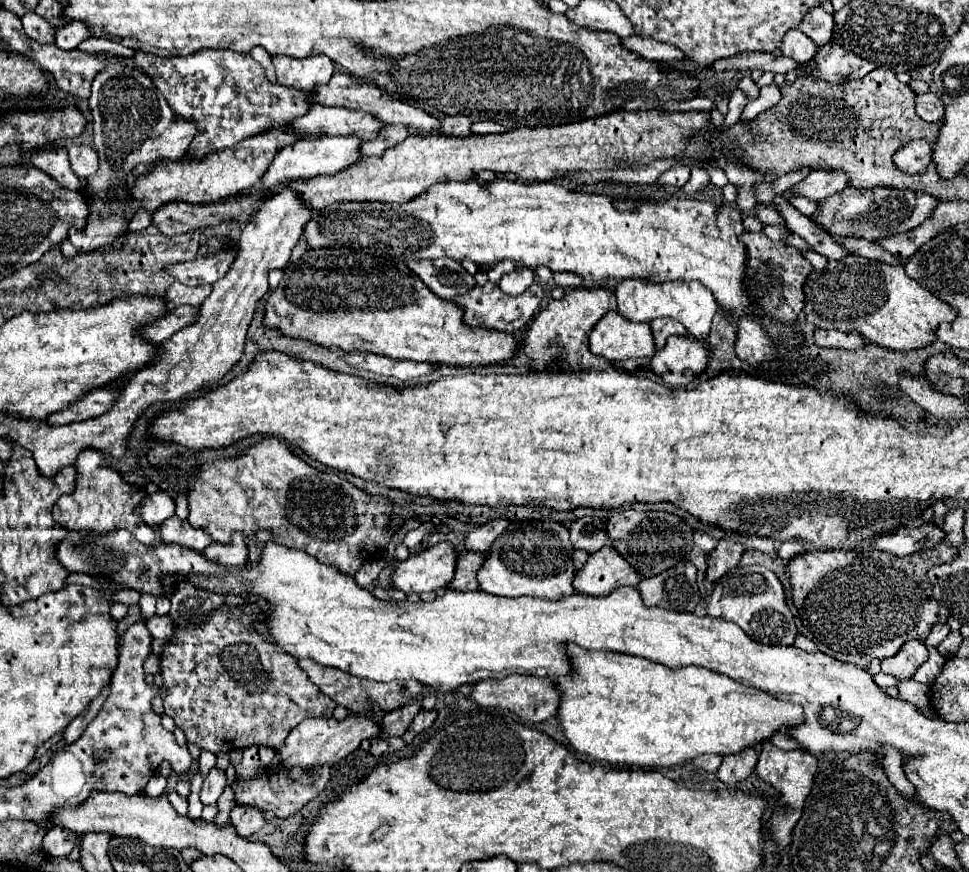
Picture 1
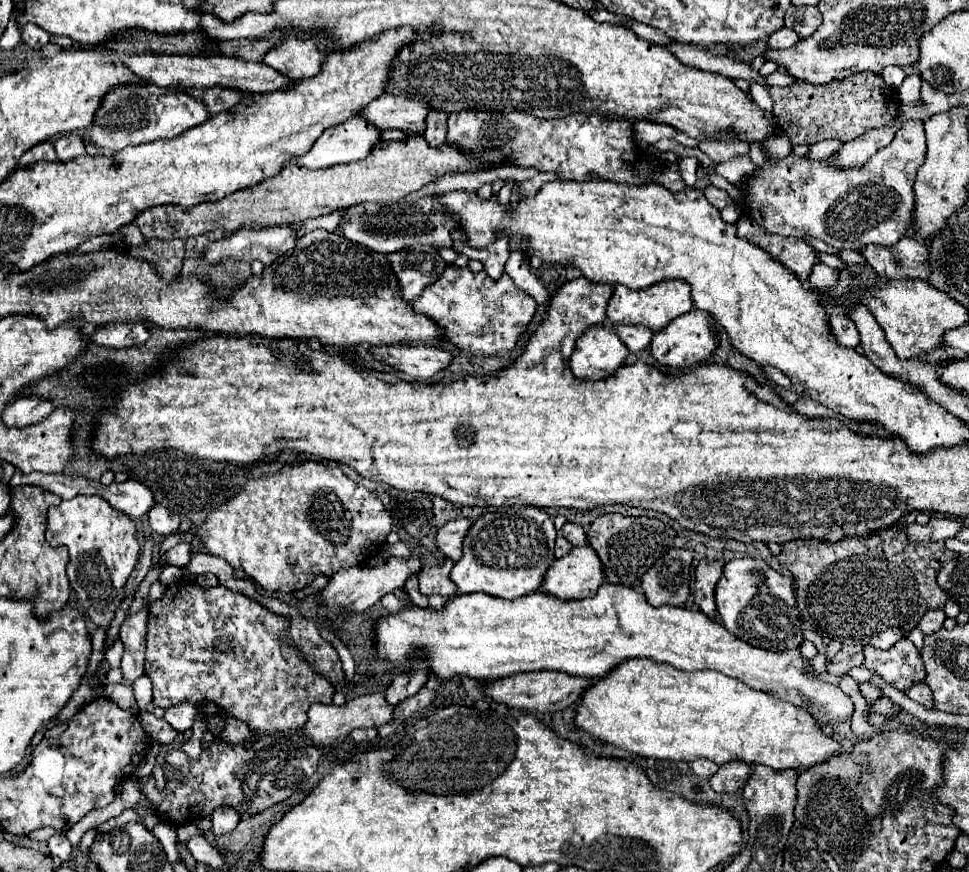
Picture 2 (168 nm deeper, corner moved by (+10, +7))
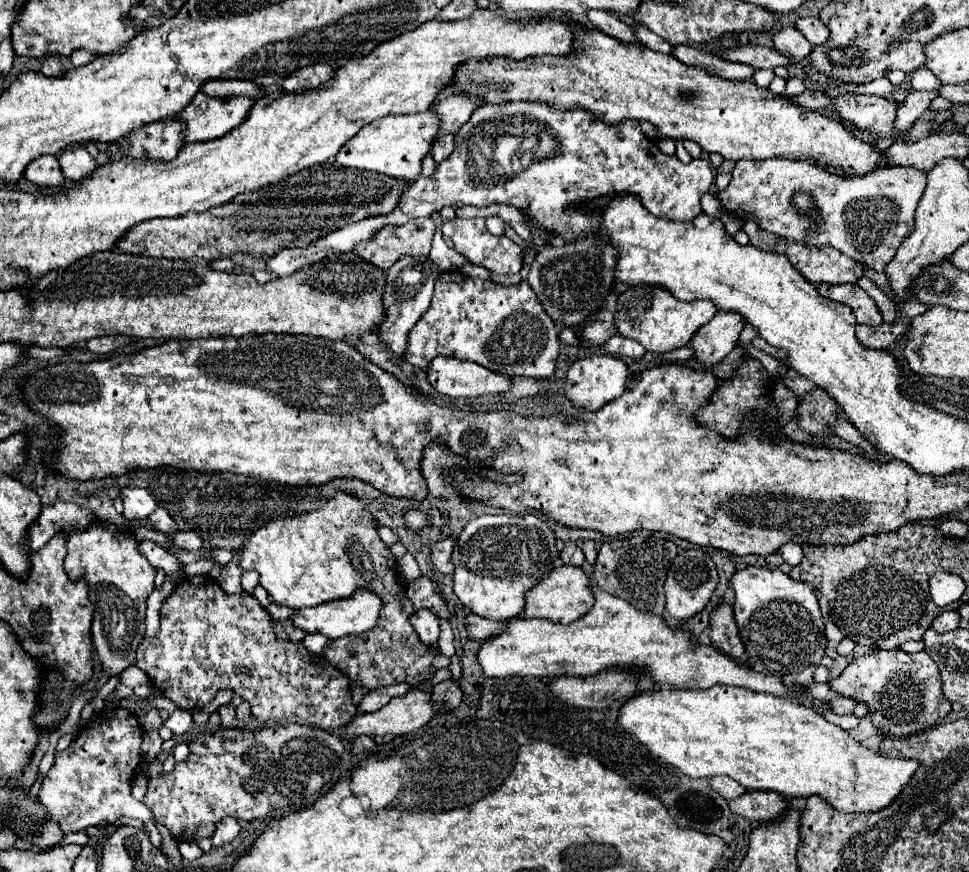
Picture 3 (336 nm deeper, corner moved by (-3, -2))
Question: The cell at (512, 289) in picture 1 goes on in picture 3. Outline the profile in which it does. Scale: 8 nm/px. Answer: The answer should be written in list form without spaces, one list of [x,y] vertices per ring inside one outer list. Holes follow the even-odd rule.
[[[454,217],[442,225],[442,235],[450,237],[454,241],[454,249],[462,253],[470,263],[482,265],[496,275],[514,275],[514,273],[520,273],[522,269],[522,247],[516,245],[506,235],[500,235],[500,237],[492,235],[486,229],[484,217],[472,217],[472,219]]]

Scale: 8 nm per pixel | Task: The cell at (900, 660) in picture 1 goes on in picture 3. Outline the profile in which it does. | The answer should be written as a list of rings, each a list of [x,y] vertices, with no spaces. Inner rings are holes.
[[[876,649],[870,655],[856,657],[840,677],[830,681],[830,687],[844,697],[866,703],[870,707],[868,715],[872,717],[872,723],[882,731],[890,731],[894,737],[918,733],[950,713],[950,703],[942,693],[938,667],[926,651],[910,655],[900,649]]]

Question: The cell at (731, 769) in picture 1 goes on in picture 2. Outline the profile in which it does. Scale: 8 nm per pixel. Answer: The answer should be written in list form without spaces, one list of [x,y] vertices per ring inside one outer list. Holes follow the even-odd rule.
[[[731,762],[719,768],[719,772],[709,780],[711,788],[719,794],[735,794],[741,792],[753,774],[753,766],[745,766],[743,762]]]

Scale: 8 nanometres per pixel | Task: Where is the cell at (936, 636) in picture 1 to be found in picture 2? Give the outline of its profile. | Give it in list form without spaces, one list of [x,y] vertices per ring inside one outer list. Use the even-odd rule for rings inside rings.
[[[929,610],[921,622],[919,622],[919,628],[923,634],[929,634],[929,632],[935,632],[943,626],[943,620],[945,620],[945,612],[943,610]]]

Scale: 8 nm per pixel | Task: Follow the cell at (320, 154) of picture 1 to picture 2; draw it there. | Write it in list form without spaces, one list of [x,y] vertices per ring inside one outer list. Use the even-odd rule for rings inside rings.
[[[353,116],[339,126],[327,128],[313,148],[297,162],[307,168],[329,168],[341,162],[363,160],[381,142],[381,130],[361,116]]]

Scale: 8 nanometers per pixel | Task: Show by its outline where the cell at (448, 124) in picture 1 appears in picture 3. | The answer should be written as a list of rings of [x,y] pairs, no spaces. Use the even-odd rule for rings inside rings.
[[[444,135],[432,145],[432,157],[436,163],[442,163],[444,159],[448,159],[452,151],[454,151],[454,135]]]

